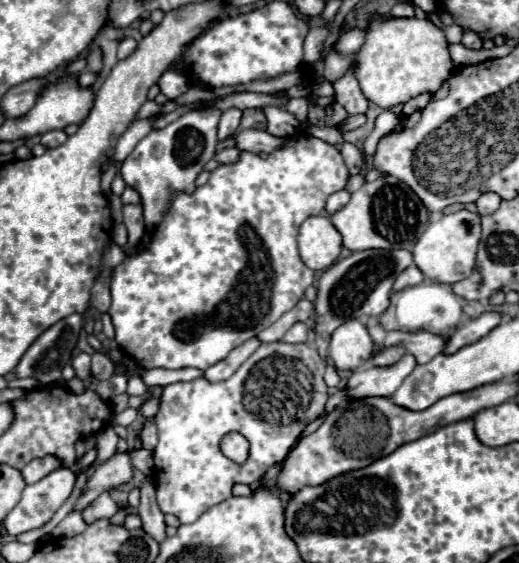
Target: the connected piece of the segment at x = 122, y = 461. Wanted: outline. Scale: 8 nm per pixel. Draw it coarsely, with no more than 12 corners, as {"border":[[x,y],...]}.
{"border":[[132,451],[96,469],[74,509],[82,511],[104,491],[128,483]]}

